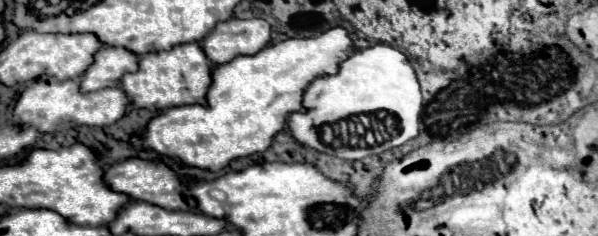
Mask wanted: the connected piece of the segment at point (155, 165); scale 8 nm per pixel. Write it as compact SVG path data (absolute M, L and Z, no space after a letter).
M126 159L122 163L114 163L104 169L104 185L110 191L124 193L132 201L144 201L150 205L158 205L166 211L192 211L194 199L182 197L182 181L162 163L158 161L142 161L142 159Z

